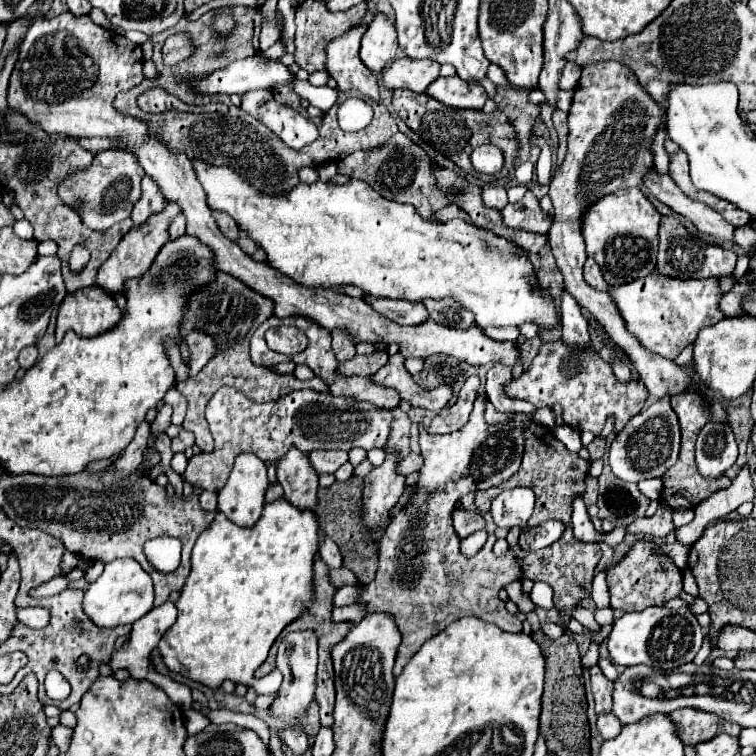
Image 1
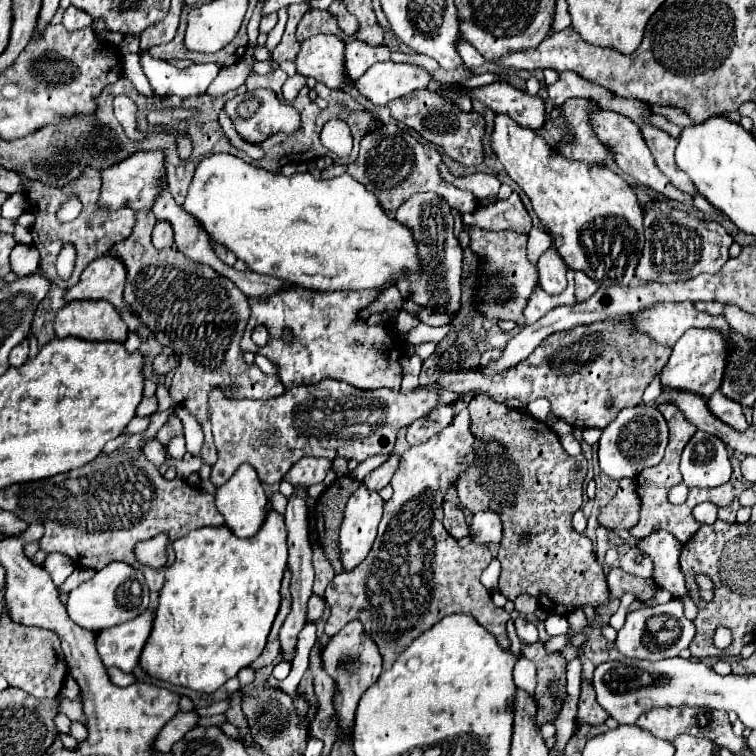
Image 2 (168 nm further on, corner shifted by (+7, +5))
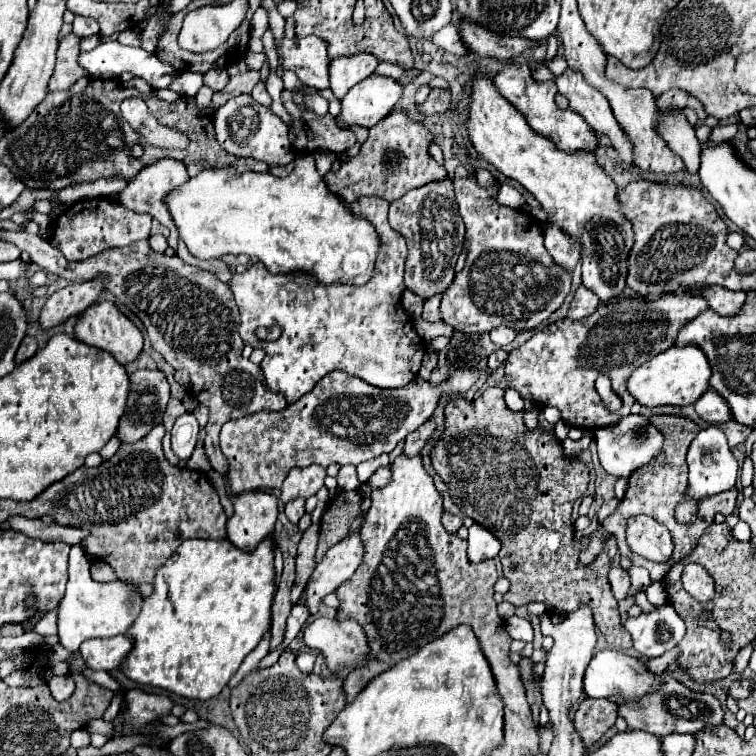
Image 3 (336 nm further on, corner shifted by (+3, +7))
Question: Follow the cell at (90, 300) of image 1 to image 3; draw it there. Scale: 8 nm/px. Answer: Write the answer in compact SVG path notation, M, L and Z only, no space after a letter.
M96 302L88 310L84 310L84 314L80 316L80 320L76 324L76 336L80 338L80 342L84 342L88 346L96 346L100 350L110 352L122 364L138 360L138 356L144 348L142 332L112 302Z

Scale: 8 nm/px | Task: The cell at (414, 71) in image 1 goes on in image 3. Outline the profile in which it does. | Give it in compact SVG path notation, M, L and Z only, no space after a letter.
M370 76L358 82L340 102L342 110L336 116L338 126L372 128L390 114L402 96L402 90L404 88L396 80L382 76Z

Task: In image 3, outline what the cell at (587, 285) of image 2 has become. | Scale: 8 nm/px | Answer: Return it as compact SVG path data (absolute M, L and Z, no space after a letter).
M580 286L574 294L574 300L570 302L568 318L570 320L582 320L582 318L594 314L596 308L598 308L598 298L594 298L594 294L590 294L590 290Z

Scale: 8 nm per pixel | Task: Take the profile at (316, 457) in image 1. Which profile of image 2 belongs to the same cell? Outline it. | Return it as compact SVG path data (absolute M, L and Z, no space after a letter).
M306 456L302 460L298 460L284 476L286 482L298 486L312 486L324 480L324 476L328 474L328 470L332 468L332 462L328 458L314 458L314 456Z

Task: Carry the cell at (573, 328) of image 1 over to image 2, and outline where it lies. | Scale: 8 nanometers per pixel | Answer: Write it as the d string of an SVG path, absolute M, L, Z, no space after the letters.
M546 250L540 256L538 276L540 276L538 280L540 280L540 286L544 288L544 292L548 292L552 296L564 292L564 288L566 288L566 264L554 250Z

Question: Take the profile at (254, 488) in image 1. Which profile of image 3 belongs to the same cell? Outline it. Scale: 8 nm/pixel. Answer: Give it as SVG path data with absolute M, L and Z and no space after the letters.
M244 492L232 498L234 516L226 522L228 540L246 552L254 552L258 544L274 532L278 506L276 496L268 492Z

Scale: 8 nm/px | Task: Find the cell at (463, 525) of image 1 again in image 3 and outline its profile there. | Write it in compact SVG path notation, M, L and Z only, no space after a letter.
M444 512L444 516L442 516L442 526L446 528L446 532L456 534L456 532L458 532L458 528L462 526L462 520L460 520L458 516L450 514L450 512Z

